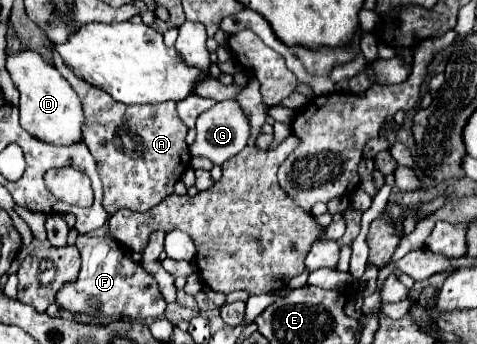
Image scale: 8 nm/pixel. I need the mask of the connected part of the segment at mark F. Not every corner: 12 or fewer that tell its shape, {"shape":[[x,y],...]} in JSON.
{"shape":[[79,234],[81,272],[55,304],[97,320],[153,320],[155,278],[109,236]]}

